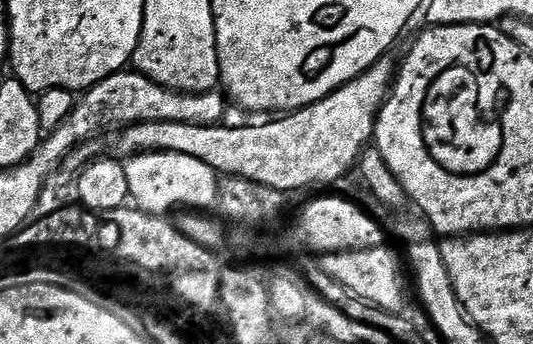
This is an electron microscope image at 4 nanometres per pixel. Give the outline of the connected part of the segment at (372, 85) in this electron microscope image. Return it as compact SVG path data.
M389 54L382 56L363 75L337 88L330 96L280 118L270 119L273 120L270 124L249 124L246 128L212 124L195 126L158 120L130 124L120 129L116 155L132 158L147 152L187 154L211 166L214 173L263 182L263 186L275 186L275 190L283 190L287 194L294 194L308 184L333 184L343 179L352 168L354 171L362 152L374 139L377 115L389 99L399 71L391 57Z

